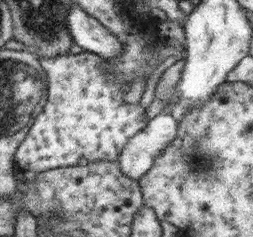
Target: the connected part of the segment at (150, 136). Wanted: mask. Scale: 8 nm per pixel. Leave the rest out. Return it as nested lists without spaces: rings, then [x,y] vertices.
[[[161,112],[149,119],[148,126],[128,141],[118,162],[121,171],[140,180],[155,164],[154,161],[178,136],[179,122],[170,113]]]

